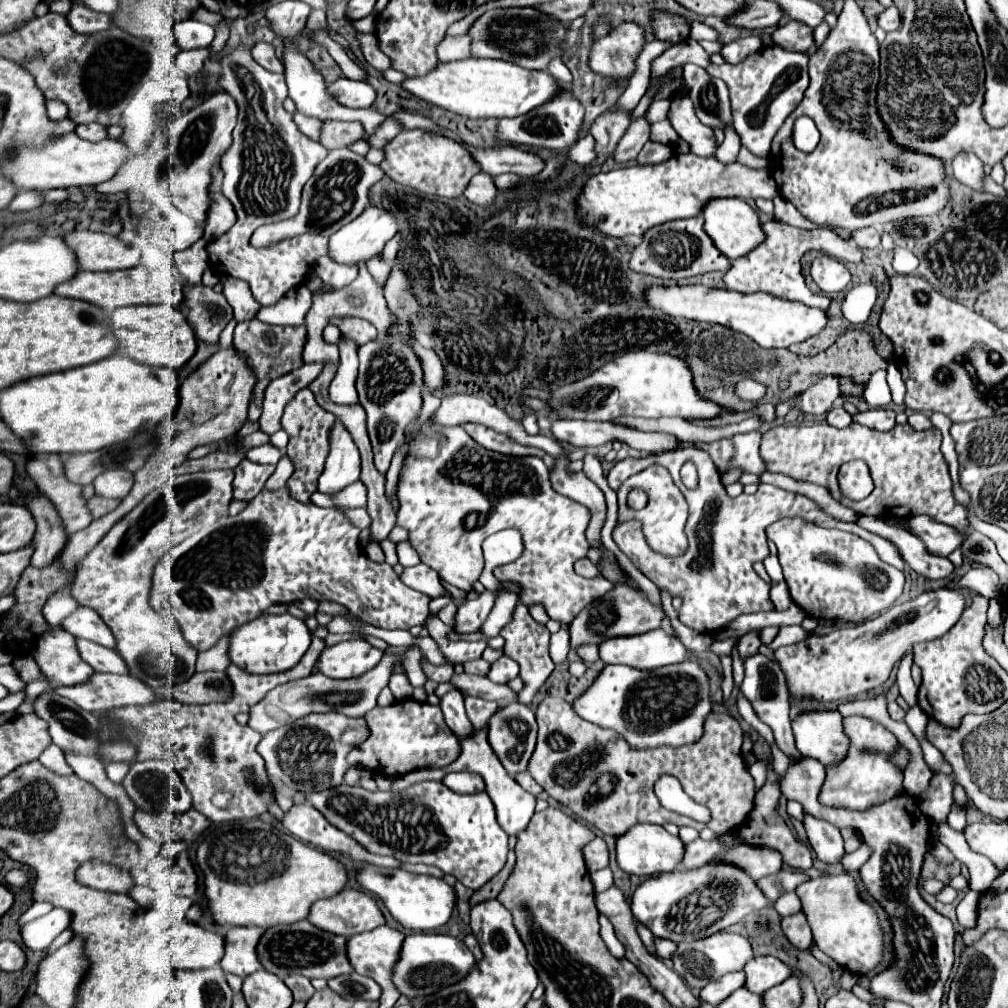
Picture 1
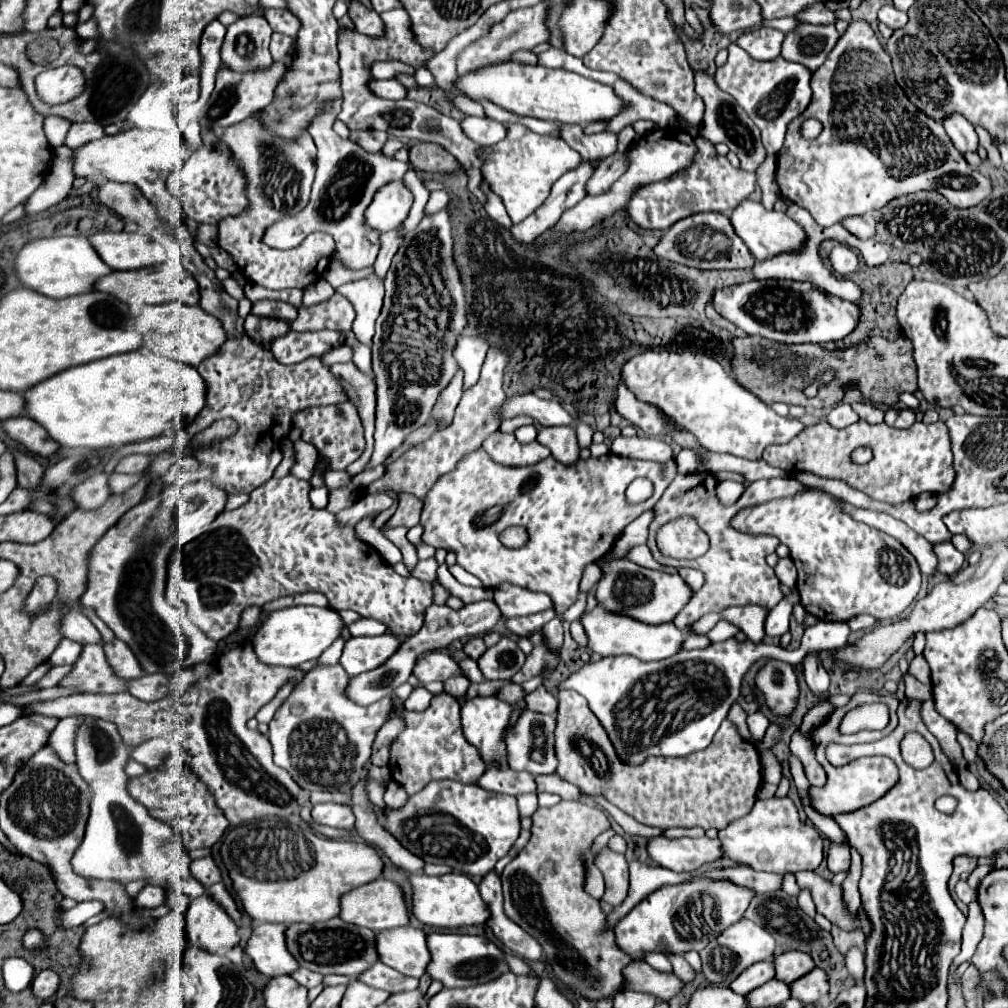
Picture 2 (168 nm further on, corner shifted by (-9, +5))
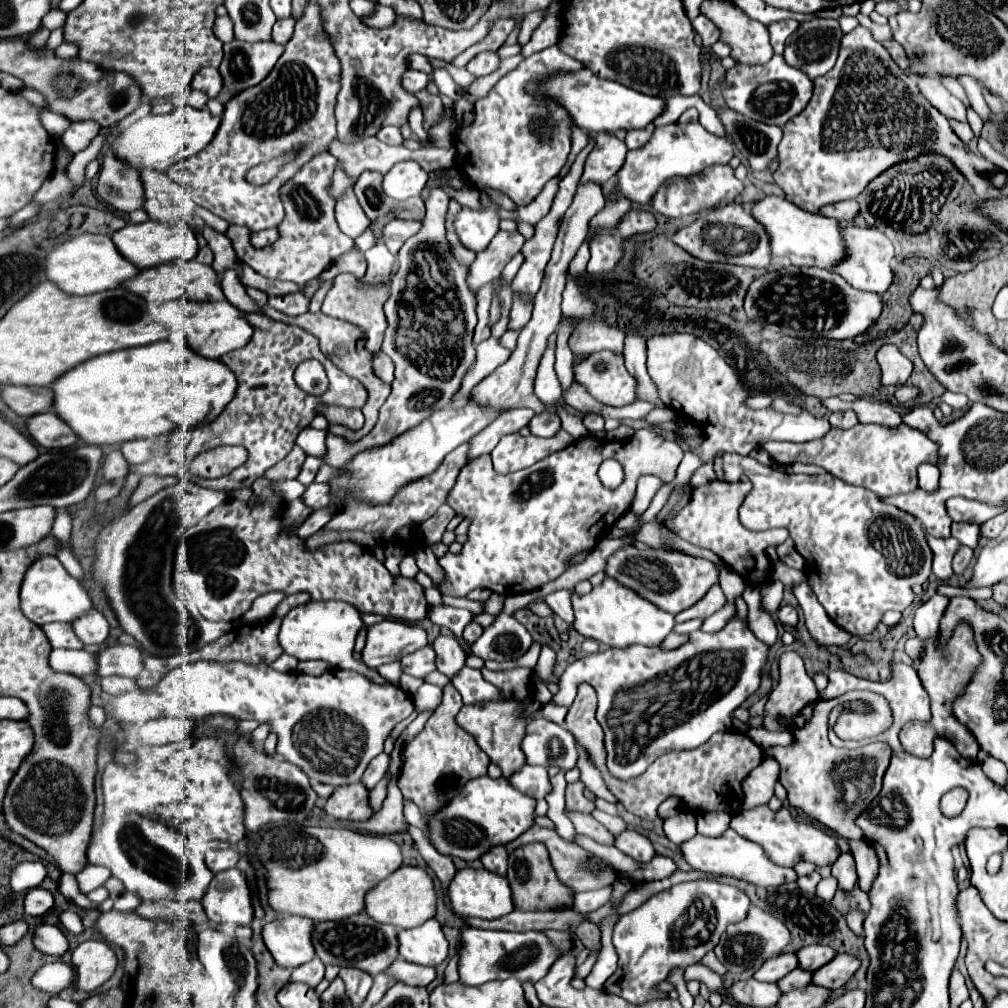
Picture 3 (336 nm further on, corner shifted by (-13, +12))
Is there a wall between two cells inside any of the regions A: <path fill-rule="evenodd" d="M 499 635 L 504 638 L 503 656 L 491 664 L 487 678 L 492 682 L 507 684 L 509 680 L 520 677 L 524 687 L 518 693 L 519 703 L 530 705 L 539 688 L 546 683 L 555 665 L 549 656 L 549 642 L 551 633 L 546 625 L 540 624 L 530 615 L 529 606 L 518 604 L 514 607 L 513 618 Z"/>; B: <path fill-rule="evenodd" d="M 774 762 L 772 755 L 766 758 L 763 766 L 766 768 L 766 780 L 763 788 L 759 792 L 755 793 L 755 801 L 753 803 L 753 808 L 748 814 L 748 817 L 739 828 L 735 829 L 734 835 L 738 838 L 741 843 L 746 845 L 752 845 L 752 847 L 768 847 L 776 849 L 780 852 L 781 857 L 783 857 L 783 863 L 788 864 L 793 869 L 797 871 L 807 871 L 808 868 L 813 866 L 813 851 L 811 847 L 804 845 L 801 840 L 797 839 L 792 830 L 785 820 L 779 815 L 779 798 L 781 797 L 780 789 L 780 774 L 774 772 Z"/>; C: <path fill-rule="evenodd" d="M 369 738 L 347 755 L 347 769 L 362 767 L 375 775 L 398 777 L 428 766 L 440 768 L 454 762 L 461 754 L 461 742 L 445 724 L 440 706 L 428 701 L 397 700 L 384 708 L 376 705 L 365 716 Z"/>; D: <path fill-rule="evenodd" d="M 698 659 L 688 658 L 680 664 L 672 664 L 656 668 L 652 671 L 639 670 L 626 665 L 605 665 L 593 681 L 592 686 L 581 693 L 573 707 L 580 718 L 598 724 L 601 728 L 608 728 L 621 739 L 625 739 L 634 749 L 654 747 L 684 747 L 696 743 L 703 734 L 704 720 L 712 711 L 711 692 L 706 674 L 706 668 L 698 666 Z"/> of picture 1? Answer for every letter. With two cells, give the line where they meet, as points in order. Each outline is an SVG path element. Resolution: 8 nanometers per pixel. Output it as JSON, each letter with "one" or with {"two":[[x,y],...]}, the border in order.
{"A":{"two":[[503,655],[507,655],[517,663],[519,676]]},"B":"one","C":"one","D":"one"}

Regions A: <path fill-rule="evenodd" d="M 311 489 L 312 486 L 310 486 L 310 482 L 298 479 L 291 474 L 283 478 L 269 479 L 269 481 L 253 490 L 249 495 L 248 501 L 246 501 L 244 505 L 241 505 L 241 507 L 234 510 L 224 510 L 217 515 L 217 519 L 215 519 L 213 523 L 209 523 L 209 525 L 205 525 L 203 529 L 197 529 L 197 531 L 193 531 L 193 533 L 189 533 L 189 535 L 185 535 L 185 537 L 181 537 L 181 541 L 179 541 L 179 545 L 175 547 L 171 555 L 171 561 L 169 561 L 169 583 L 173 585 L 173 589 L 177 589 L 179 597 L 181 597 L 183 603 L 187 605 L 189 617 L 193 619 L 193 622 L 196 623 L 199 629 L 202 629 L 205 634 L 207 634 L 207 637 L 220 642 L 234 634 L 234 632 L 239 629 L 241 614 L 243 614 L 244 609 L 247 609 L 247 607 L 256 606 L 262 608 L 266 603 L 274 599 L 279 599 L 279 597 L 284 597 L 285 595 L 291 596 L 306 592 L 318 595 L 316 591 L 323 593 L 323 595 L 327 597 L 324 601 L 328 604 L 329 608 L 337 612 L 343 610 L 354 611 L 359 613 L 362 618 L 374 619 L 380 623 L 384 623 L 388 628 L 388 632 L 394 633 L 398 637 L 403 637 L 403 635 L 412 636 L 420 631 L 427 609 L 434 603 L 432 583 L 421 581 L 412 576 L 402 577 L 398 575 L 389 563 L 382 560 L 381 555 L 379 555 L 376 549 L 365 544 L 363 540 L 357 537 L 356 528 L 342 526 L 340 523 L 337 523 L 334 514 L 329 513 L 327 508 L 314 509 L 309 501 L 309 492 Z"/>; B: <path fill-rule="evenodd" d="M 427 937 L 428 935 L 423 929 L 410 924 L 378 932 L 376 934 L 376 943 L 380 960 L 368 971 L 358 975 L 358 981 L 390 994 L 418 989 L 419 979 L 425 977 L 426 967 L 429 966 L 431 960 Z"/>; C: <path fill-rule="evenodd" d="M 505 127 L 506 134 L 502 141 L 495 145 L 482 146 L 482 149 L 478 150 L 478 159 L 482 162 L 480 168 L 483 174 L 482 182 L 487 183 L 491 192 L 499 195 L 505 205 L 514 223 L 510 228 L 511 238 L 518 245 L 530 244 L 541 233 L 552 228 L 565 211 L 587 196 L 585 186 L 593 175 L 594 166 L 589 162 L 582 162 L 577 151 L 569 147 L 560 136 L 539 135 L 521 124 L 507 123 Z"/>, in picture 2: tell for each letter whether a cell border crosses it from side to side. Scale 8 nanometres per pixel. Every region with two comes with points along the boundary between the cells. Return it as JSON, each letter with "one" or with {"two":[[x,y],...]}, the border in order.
{"A":"one","B":{"two":[[379,960],[402,974],[413,976],[418,980]]},"C":{"two":[[581,161],[550,187],[541,204],[514,224]]}}

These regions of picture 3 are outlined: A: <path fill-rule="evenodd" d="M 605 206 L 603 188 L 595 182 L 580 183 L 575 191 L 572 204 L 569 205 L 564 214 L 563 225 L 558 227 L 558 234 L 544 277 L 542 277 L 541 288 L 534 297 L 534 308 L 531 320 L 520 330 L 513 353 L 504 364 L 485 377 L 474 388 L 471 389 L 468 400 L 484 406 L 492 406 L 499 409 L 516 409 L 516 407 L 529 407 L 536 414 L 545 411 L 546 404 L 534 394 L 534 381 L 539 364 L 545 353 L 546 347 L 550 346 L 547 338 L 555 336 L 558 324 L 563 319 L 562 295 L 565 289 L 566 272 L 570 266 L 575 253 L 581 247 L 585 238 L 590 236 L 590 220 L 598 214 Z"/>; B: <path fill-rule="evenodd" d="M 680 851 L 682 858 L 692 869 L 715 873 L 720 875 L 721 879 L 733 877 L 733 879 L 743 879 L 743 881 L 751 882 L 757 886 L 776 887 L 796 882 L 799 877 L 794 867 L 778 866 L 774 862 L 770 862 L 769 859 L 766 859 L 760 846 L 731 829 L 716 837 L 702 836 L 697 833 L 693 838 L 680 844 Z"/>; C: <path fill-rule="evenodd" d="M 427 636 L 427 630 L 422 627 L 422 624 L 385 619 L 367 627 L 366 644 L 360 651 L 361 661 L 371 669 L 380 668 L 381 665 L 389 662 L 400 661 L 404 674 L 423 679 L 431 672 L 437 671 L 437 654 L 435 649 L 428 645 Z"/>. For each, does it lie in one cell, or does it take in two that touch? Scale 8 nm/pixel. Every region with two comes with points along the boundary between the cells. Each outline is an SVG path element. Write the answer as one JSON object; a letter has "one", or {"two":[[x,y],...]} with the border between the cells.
{"A":"one","B":"one","C":{"two":[[427,645],[403,656],[399,660]]}}

